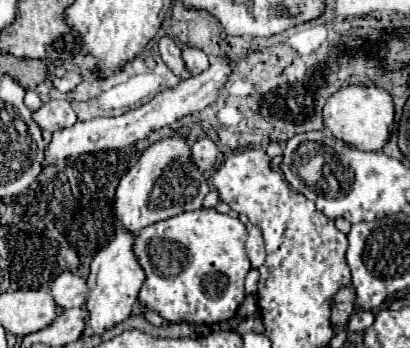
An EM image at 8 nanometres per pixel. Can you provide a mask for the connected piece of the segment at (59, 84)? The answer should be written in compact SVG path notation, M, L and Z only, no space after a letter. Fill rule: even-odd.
M65 72L63 78L55 78L53 80L53 88L59 92L71 92L77 84L81 82L81 76L75 72Z

